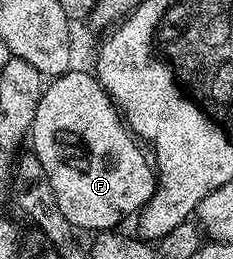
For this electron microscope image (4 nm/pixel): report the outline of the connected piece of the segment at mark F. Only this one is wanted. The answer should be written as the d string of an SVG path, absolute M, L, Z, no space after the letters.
M70 69L44 84L39 109L35 109L32 143L32 154L39 157L55 189L63 217L82 232L120 228L128 215L148 208L157 194L157 173L150 156L141 152L142 144L131 134L96 74Z

